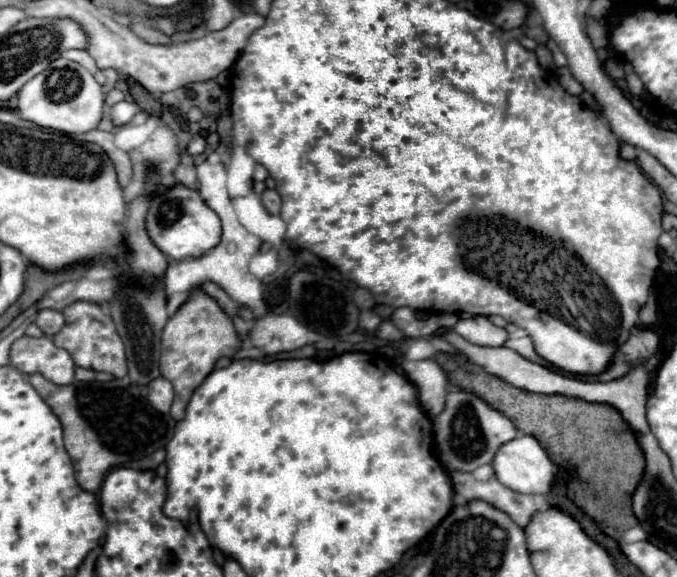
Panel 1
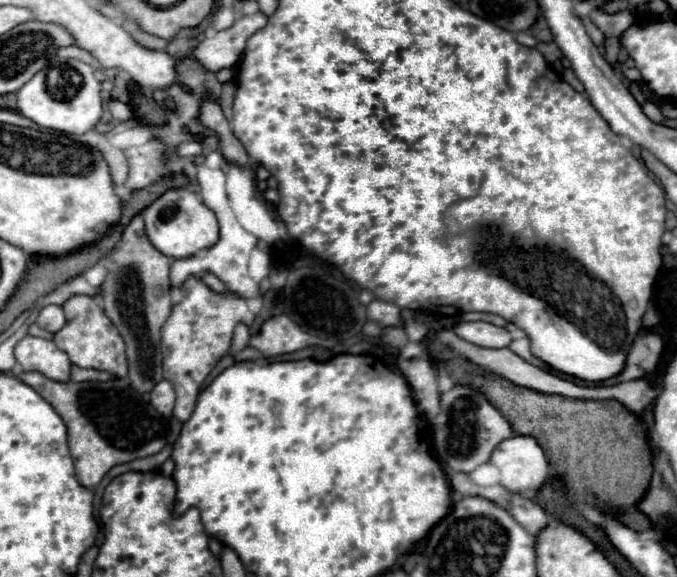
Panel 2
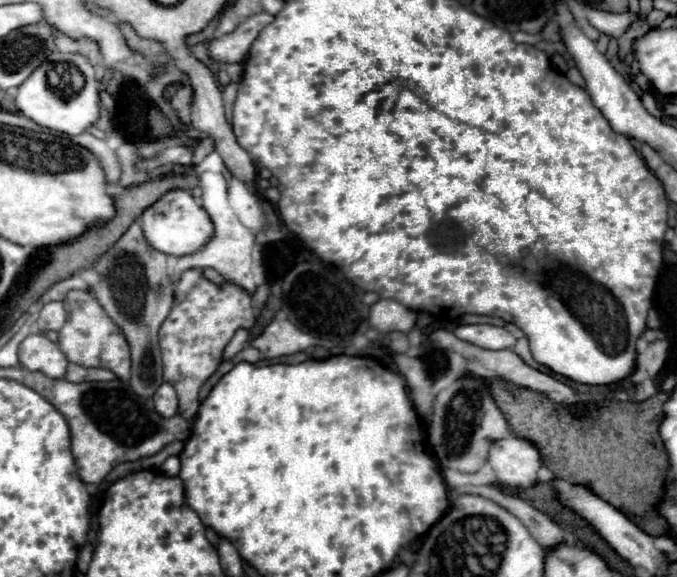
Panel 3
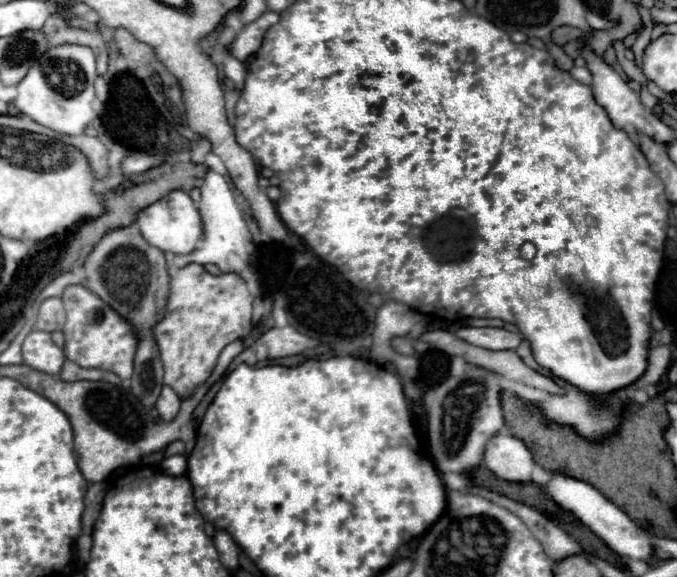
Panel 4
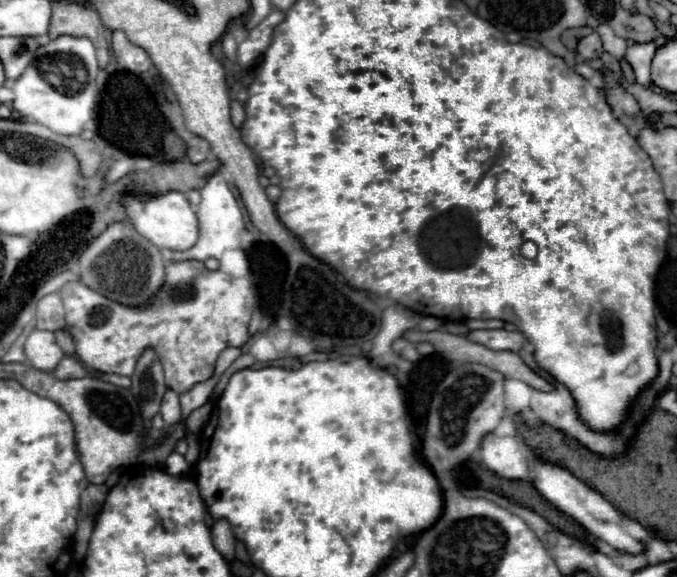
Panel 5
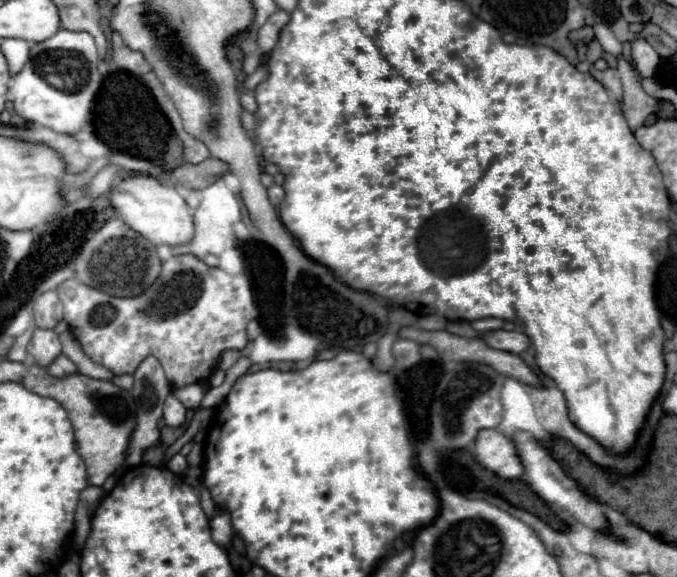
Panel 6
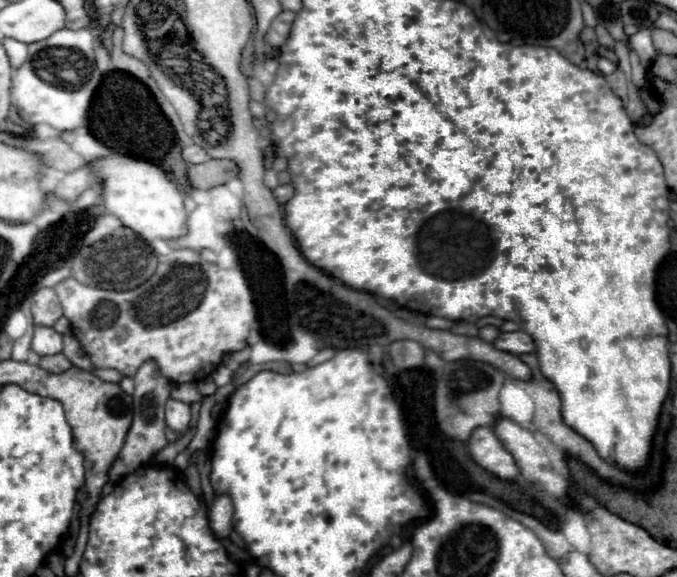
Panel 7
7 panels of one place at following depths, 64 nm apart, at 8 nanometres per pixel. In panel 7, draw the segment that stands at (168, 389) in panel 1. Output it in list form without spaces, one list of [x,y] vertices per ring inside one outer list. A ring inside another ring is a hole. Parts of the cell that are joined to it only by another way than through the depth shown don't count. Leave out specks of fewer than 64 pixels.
[[[168,400],[166,404],[166,424],[178,434],[184,434],[190,428],[190,404],[180,400]]]

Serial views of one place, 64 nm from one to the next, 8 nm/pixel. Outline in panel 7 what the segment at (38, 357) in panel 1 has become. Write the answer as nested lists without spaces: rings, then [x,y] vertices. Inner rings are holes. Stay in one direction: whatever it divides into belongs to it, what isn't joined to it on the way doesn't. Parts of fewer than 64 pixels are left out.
[[[36,326],[34,328],[34,338],[32,338],[32,350],[38,356],[62,352],[62,334],[58,334],[50,326]]]

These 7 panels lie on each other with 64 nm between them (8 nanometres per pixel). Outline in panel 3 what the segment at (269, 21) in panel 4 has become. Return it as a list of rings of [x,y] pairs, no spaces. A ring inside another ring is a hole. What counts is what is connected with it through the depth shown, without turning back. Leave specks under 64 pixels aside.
[[[260,12],[244,20],[232,34],[226,34],[218,40],[208,42],[210,56],[218,62],[244,62],[248,56],[252,42],[258,38],[262,28],[274,22],[274,16],[268,12]]]

